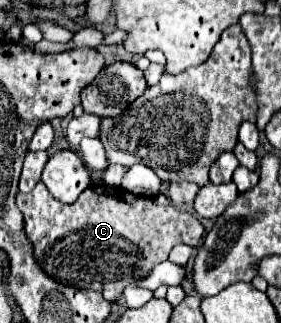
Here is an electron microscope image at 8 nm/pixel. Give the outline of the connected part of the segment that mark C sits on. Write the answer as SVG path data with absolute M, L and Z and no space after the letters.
M43 183L31 193L17 195L17 207L25 217L25 233L33 243L39 267L55 281L77 289L101 291L115 303L127 285L137 285L155 265L167 259L177 243L201 243L203 225L185 209L169 203L167 195L143 197L121 187L89 187L71 205L57 201Z

